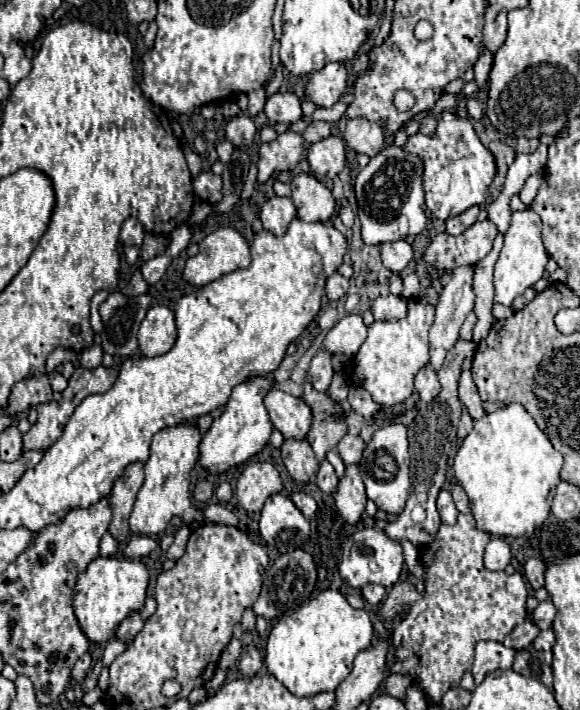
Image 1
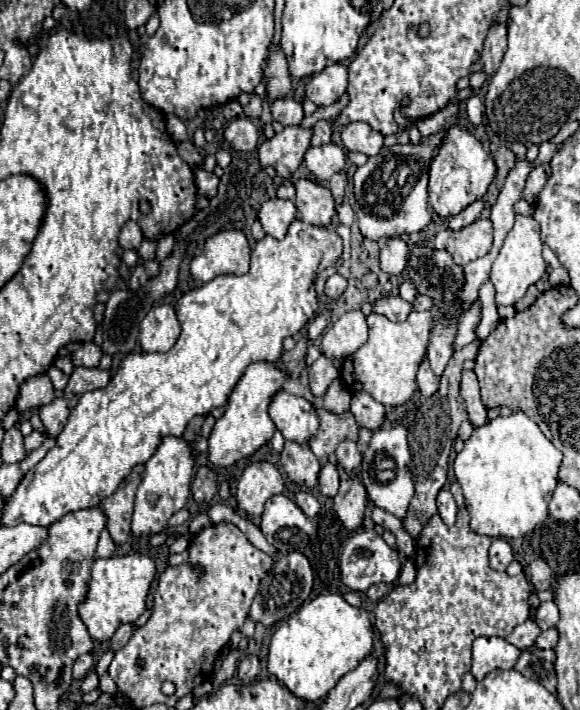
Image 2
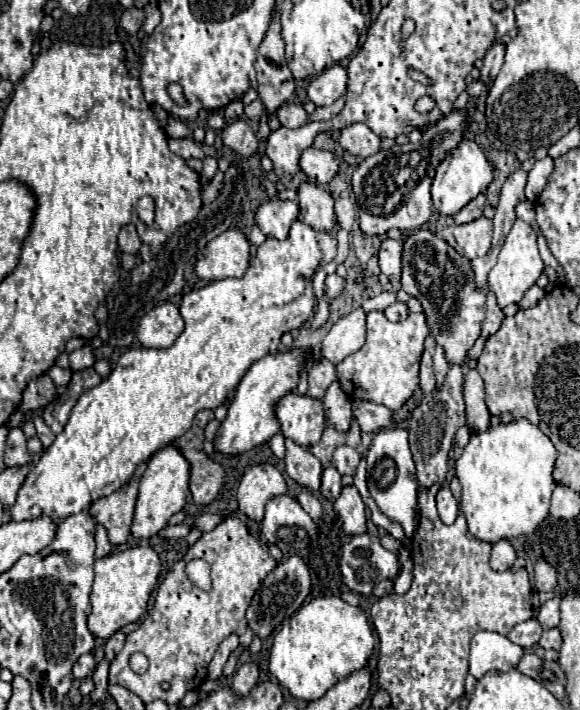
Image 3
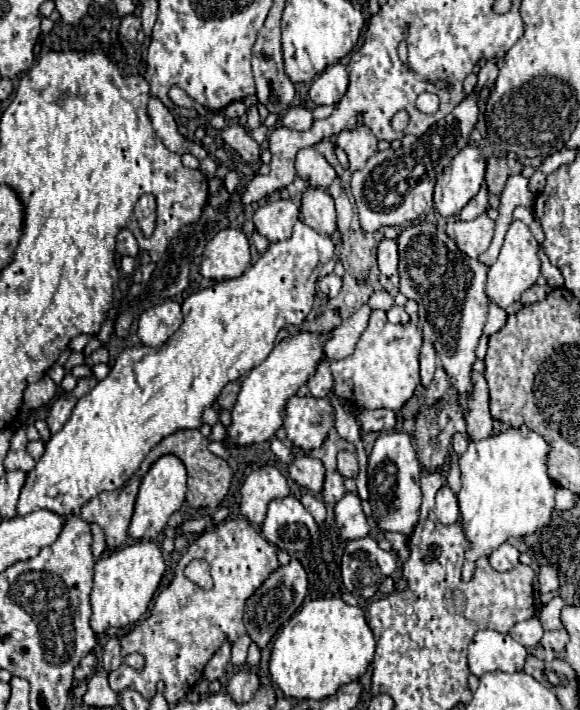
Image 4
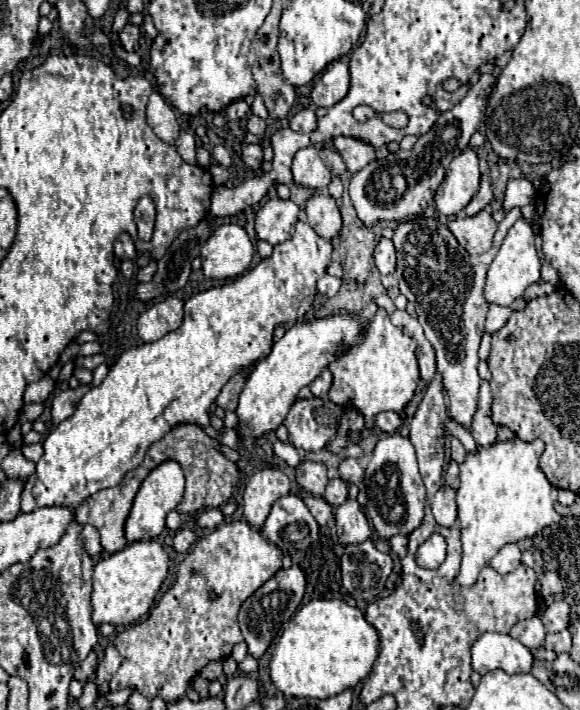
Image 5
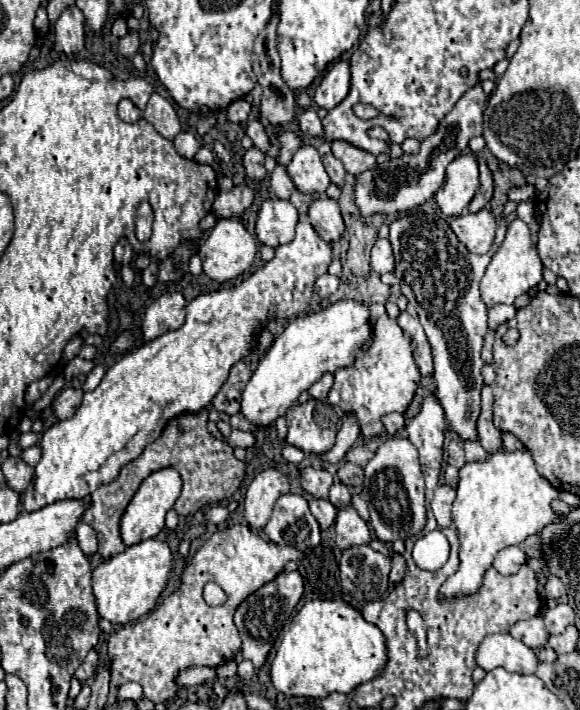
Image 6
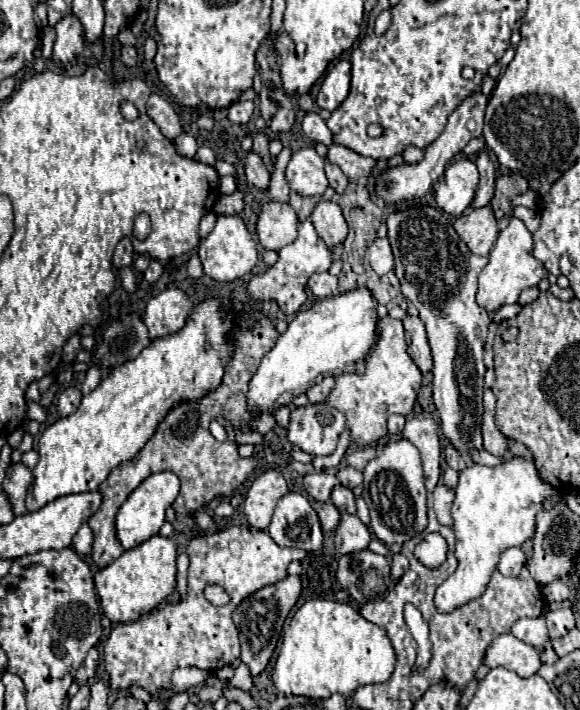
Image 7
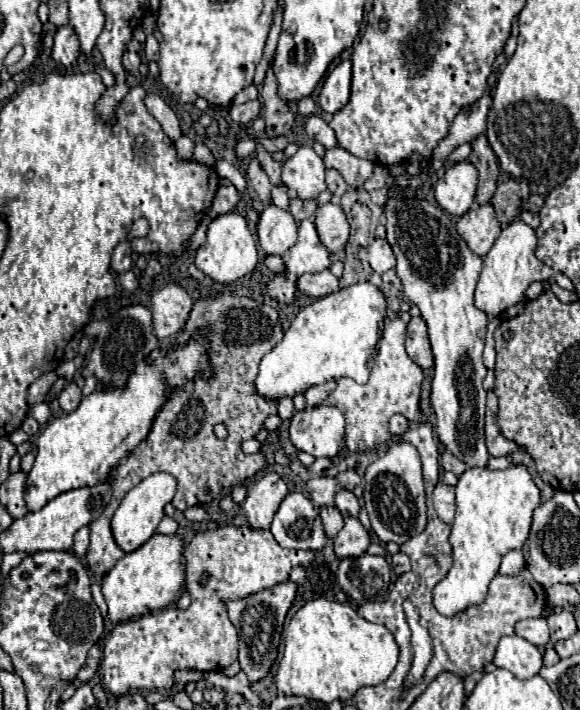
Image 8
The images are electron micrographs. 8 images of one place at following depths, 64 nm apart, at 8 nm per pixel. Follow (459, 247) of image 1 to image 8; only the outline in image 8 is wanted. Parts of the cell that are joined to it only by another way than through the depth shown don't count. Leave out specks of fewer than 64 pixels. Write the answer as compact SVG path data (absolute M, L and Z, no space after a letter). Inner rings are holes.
M492 204L472 206L456 224L458 234L466 240L468 248L478 254L486 256L488 250L494 246L496 238L500 236L500 222L496 220Z

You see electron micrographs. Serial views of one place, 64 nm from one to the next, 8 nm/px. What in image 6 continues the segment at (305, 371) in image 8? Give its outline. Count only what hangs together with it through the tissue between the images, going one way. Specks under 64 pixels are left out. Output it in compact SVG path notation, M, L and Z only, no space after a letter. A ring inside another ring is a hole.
M338 300L312 314L296 316L262 356L256 372L242 392L242 414L258 424L272 424L326 372L334 374L360 356L372 338L370 308L358 300Z

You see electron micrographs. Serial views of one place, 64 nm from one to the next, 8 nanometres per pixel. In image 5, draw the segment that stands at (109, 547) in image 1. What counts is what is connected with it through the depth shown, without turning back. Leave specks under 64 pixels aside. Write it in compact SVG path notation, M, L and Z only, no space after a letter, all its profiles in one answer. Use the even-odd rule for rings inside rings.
M82 524L82 536L84 536L84 550L90 554L90 556L98 556L102 552L102 546L100 546L100 534L96 532L96 528L92 528L90 524Z

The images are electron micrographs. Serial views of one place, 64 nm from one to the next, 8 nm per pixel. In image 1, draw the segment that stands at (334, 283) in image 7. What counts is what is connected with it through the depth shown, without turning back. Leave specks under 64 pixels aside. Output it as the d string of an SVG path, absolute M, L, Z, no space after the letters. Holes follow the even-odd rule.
M334 272L334 274L326 280L326 296L328 296L330 300L340 300L340 298L348 292L348 286L350 286L350 282L348 282L344 276L340 276L338 272Z

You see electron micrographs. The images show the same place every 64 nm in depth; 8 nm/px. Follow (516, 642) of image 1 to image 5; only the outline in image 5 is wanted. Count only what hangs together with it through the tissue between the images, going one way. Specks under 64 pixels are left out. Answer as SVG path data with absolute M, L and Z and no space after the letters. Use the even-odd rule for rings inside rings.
M534 616L534 618L528 618L528 620L522 620L522 622L514 624L512 630L510 630L510 636L520 640L526 648L534 650L534 648L544 644L546 630L544 630L542 620L538 616Z

